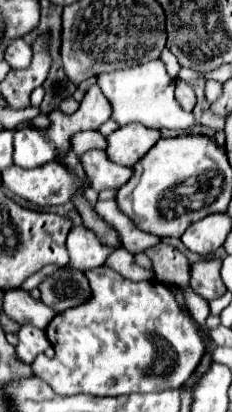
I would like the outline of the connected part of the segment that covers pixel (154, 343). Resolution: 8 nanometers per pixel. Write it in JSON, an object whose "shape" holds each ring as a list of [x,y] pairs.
{"shape":[[[99,266],[99,268],[93,268],[93,270],[87,270],[85,276],[89,278],[89,288],[91,288],[91,296],[87,302],[83,302],[81,306],[77,308],[69,308],[65,312],[59,312],[53,322],[49,322],[49,326],[45,328],[47,332],[47,338],[51,342],[51,346],[55,348],[55,358],[47,358],[47,356],[37,356],[31,364],[31,370],[35,376],[39,376],[41,380],[45,380],[57,394],[93,394],[93,396],[121,396],[121,394],[133,394],[133,392],[139,392],[139,394],[145,394],[145,392],[163,392],[163,390],[175,390],[175,388],[181,388],[183,382],[193,374],[193,370],[197,368],[203,352],[205,352],[205,344],[203,344],[203,338],[199,334],[199,326],[177,306],[173,294],[159,282],[153,282],[153,280],[143,280],[143,282],[131,282],[127,278],[123,278],[119,272],[111,270],[111,268],[105,268],[105,266]]]}

